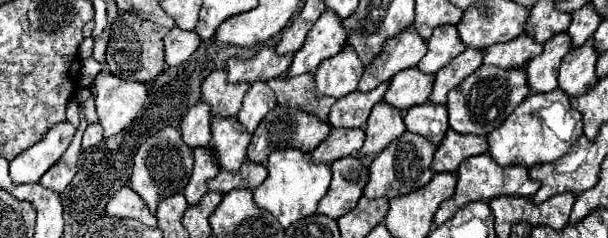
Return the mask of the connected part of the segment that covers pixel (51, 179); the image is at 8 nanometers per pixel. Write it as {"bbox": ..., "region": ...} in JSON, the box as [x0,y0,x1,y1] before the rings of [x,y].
{"bbox":[39,110,88,192],"region":[[[79,110],[79,114],[81,122],[75,132],[73,142],[71,142],[69,148],[67,148],[67,152],[65,152],[65,154],[59,158],[59,162],[53,164],[53,166],[45,172],[45,176],[39,180],[45,188],[51,188],[51,190],[55,190],[55,192],[63,192],[65,186],[71,182],[71,178],[73,178],[75,172],[77,172],[77,158],[79,158],[81,153],[82,136],[88,126],[81,110]]]}

